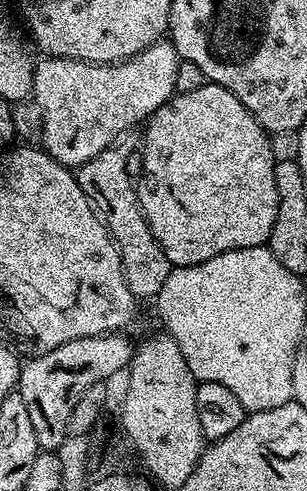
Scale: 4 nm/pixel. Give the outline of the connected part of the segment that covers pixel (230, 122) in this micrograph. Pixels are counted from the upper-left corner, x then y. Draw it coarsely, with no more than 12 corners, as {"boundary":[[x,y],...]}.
{"boundary":[[226,88],[147,119],[136,182],[173,266],[265,245],[269,131]]}

